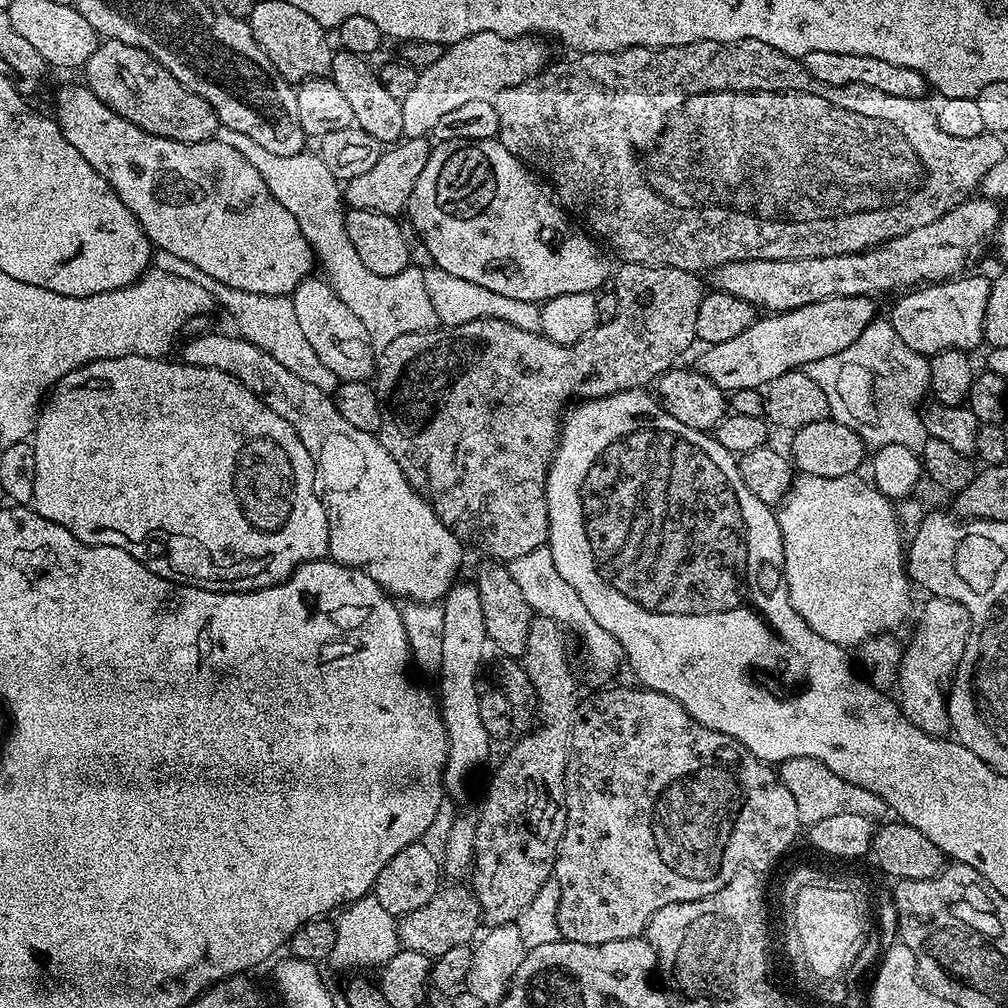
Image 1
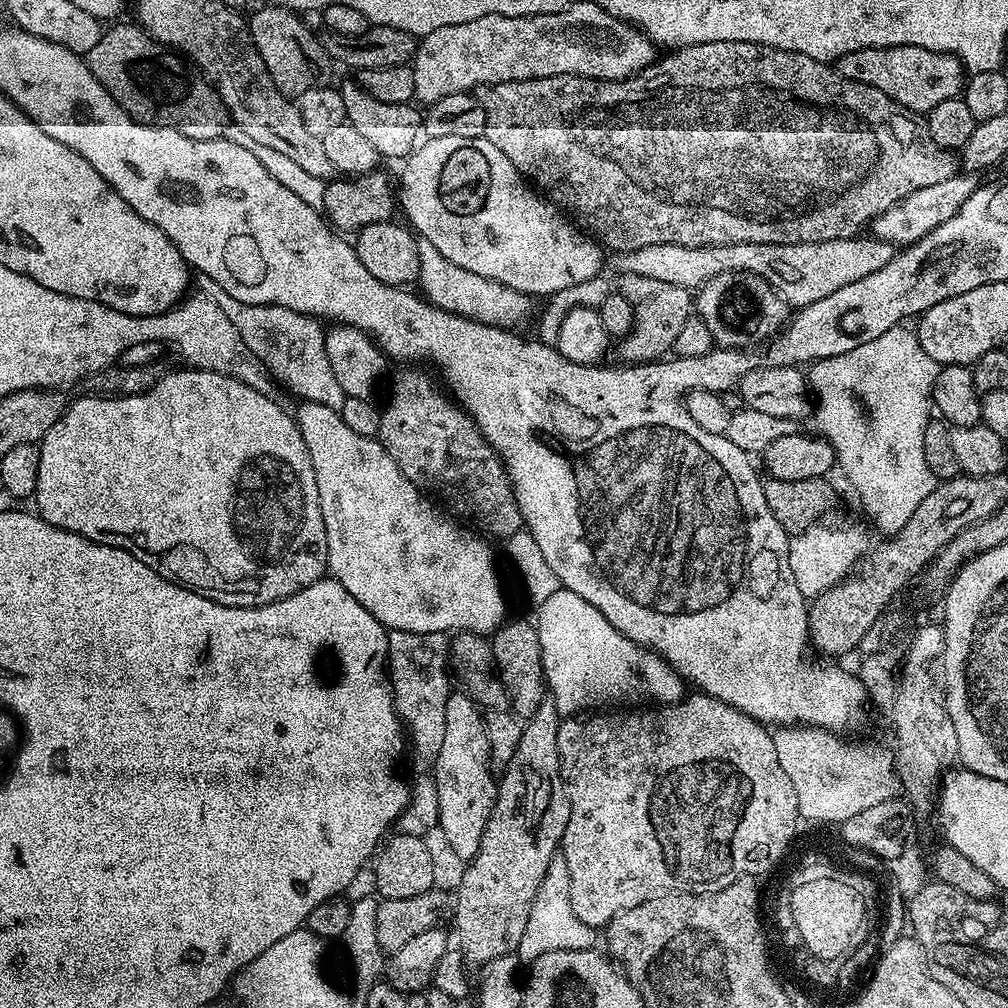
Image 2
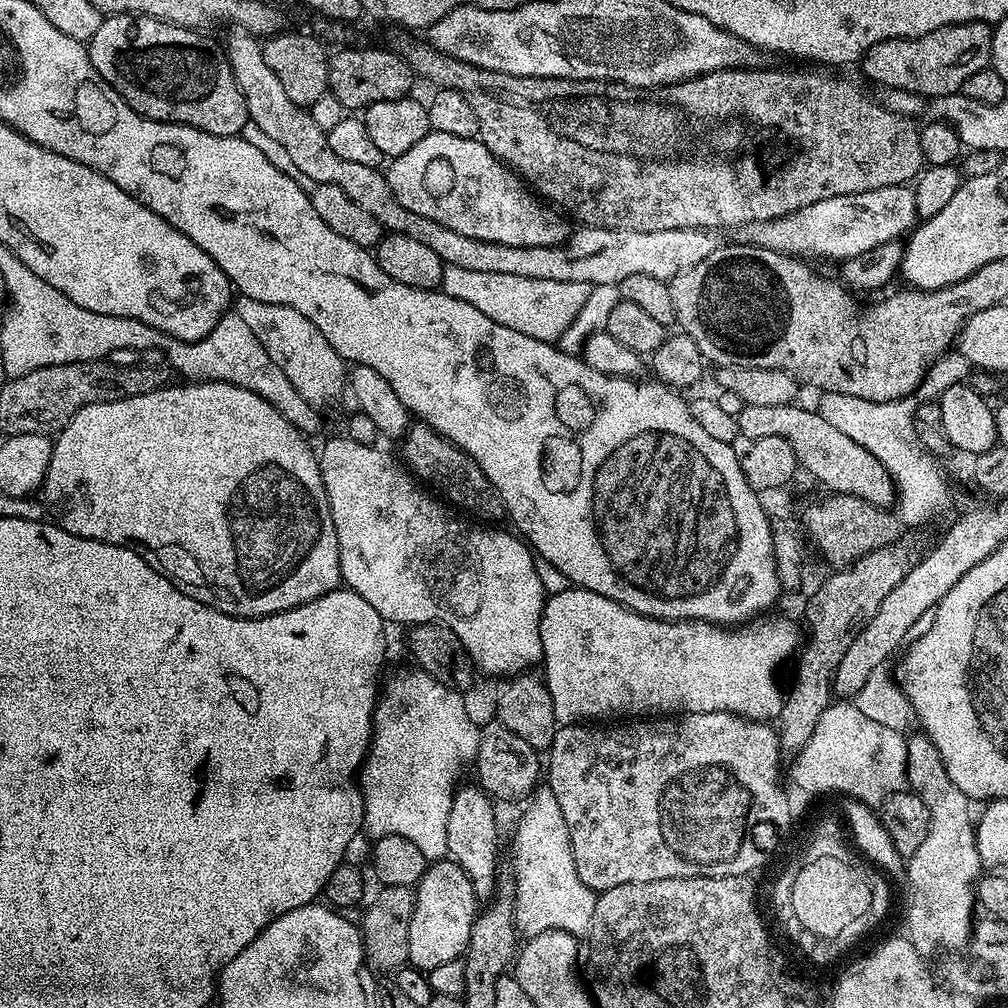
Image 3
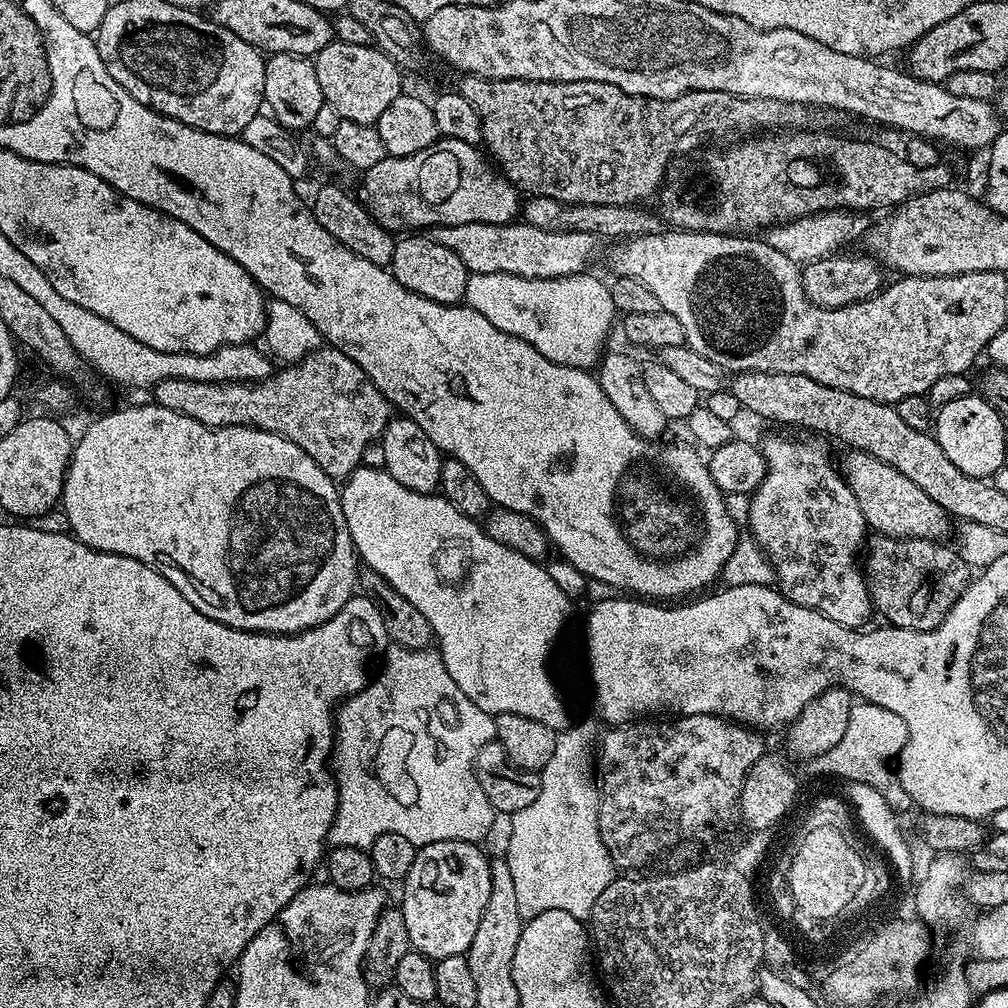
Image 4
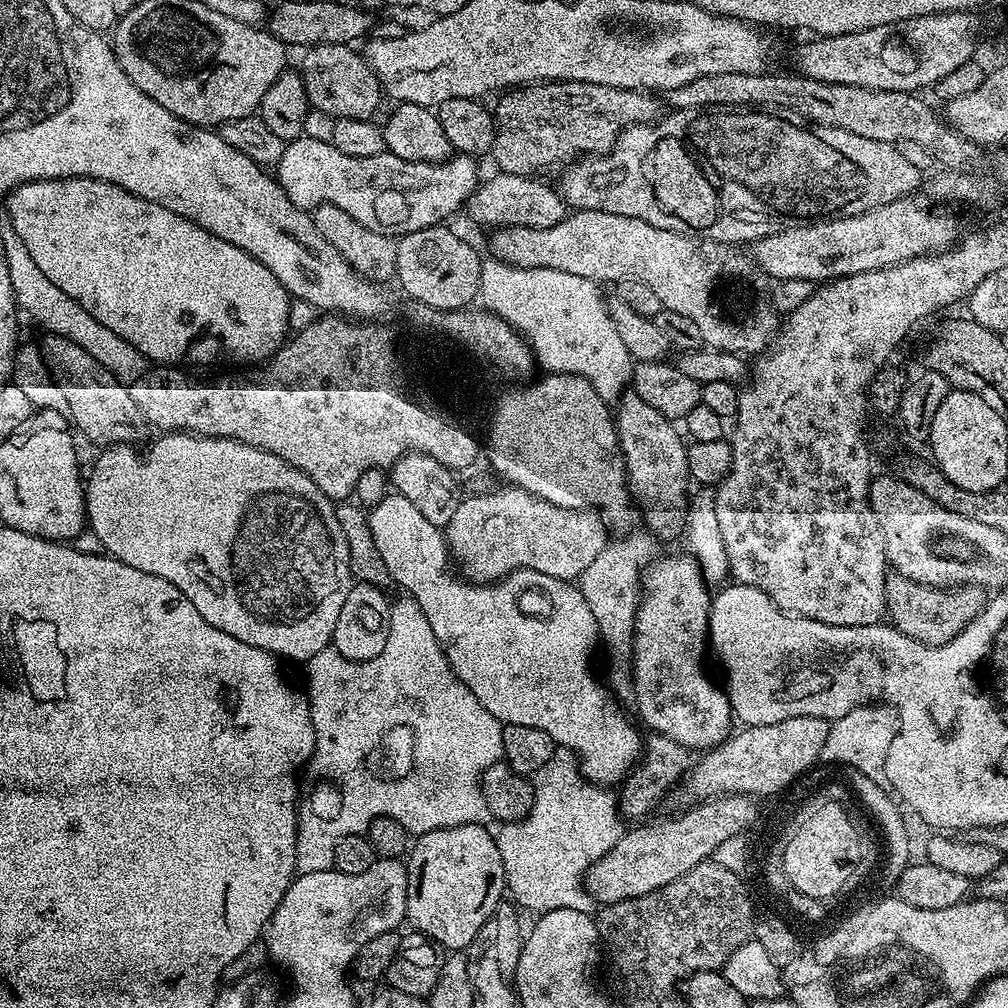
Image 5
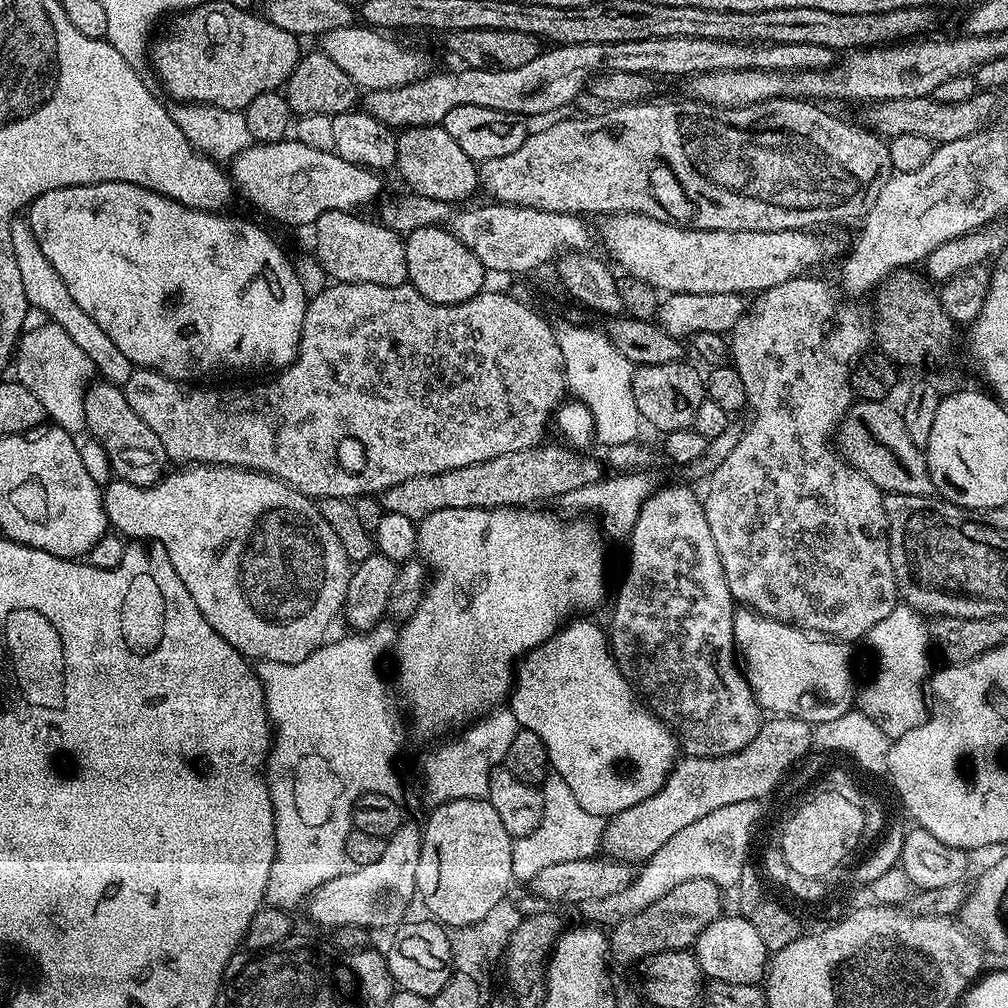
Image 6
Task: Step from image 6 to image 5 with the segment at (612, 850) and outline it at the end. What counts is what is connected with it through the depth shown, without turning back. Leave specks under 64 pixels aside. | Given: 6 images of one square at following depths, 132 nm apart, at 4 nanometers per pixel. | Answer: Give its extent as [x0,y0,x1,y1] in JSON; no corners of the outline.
[678,716,829,806]

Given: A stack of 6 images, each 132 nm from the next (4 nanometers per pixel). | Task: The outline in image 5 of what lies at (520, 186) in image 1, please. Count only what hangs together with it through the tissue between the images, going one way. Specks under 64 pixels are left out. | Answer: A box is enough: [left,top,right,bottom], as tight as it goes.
[274,135,482,238]

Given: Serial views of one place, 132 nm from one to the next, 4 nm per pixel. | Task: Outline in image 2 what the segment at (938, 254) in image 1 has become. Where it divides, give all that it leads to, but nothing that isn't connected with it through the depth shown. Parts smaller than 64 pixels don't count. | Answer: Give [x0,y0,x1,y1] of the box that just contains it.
[619,238,894,309]

